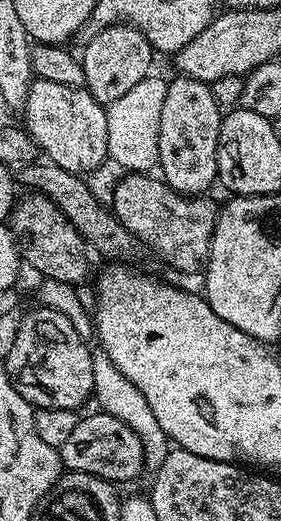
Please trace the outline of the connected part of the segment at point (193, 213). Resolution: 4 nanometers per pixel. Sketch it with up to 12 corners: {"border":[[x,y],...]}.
{"border":[[127,173],[110,210],[175,271],[205,267],[217,203]]}

